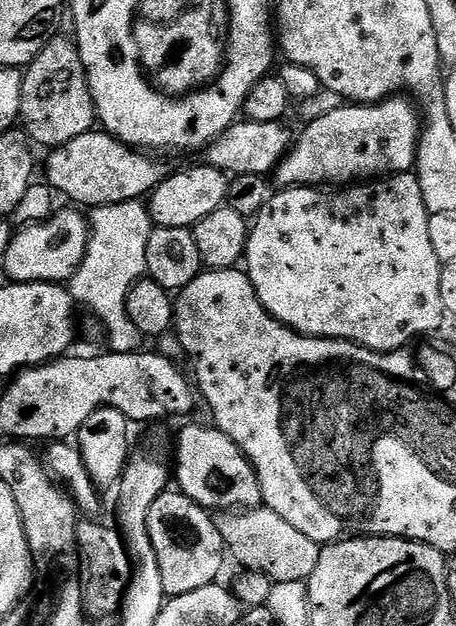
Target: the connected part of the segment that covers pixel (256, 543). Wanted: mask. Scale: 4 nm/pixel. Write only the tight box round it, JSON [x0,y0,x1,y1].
[218,508,321,584]

